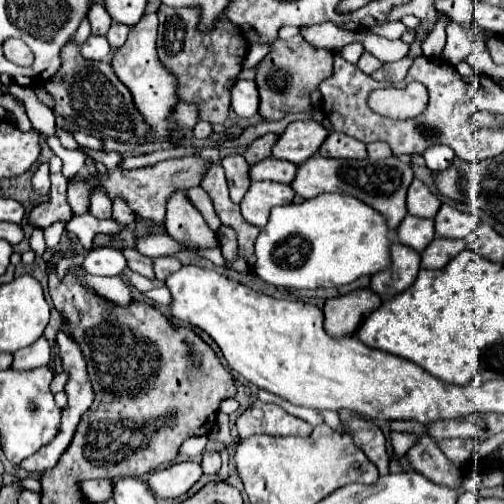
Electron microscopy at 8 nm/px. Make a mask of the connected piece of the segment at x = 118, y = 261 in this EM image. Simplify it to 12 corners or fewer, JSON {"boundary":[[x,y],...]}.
{"boundary":[[93,248],[83,270],[119,276],[127,260],[119,248]]}

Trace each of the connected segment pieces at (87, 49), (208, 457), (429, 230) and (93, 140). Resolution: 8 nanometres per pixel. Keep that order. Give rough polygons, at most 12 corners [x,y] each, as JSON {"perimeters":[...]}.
{"perimeters":[[[89,36],[81,44],[87,60],[103,60],[109,54],[105,36]],[[213,450],[203,452],[205,474],[217,474],[221,456]],[[405,216],[401,244],[417,252],[435,238],[433,220]],[[73,132],[83,148],[103,152],[103,140],[93,134]]]}

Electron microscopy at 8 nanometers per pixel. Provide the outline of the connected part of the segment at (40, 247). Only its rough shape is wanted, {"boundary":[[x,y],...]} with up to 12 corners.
{"boundary":[[41,228],[33,230],[29,244],[39,256],[45,252]]}

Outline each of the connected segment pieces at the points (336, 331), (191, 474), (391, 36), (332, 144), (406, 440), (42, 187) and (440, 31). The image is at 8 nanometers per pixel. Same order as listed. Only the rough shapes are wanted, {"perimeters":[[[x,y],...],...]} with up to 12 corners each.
{"perimeters":[[[355,290],[325,302],[325,332],[353,336],[381,306],[373,290]],[[195,460],[177,462],[149,476],[161,498],[183,496],[199,478]],[[401,21],[369,28],[389,40],[400,39],[409,28]],[[331,132],[319,148],[325,158],[367,158],[363,142]],[[393,432],[393,448],[401,458],[417,442],[413,434]],[[41,164],[33,176],[33,188],[47,198],[49,164]],[[443,11],[439,22],[421,45],[422,54],[438,58],[446,44],[450,17]]]}

